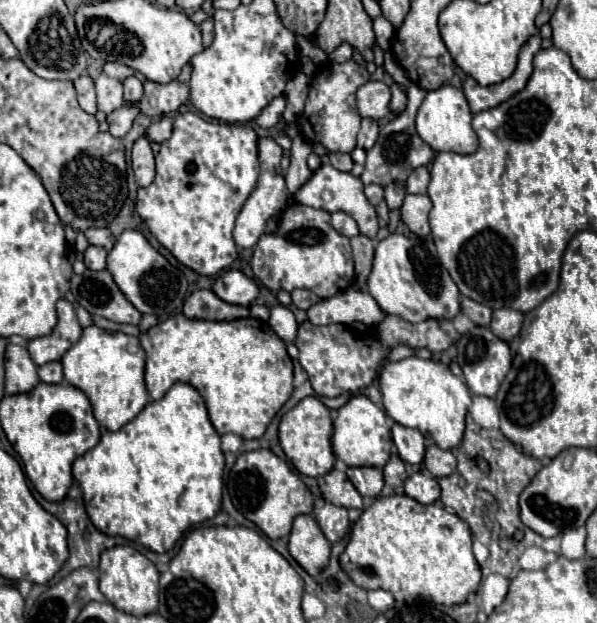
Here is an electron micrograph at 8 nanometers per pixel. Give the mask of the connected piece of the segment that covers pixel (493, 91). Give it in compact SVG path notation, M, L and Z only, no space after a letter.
M534 34L522 48L520 48L520 54L518 54L518 66L514 70L514 74L510 78L506 78L504 82L500 84L494 84L494 86L480 86L476 80L472 78L466 78L464 80L464 94L466 94L466 100L470 104L470 110L476 114L476 112L482 112L482 110L488 110L488 108L494 108L502 102L506 102L510 96L514 96L516 92L520 92L524 86L526 86L526 80L530 78L530 72L534 70L532 66L532 58L534 54L540 50L540 42L542 38L538 34Z

